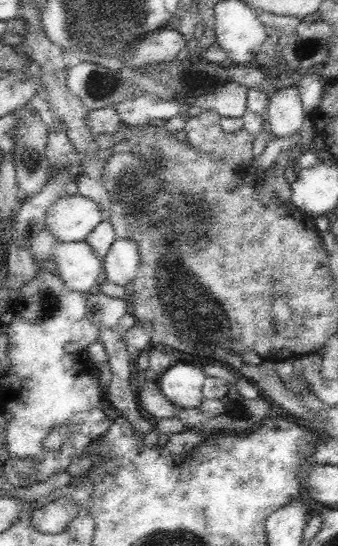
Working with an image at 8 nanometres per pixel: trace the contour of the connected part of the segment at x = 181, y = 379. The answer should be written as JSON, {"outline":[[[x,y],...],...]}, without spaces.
{"outline":[[[172,363],[159,376],[157,384],[175,406],[198,408],[203,400],[202,386],[205,377],[203,366],[196,367],[190,363]]]}

